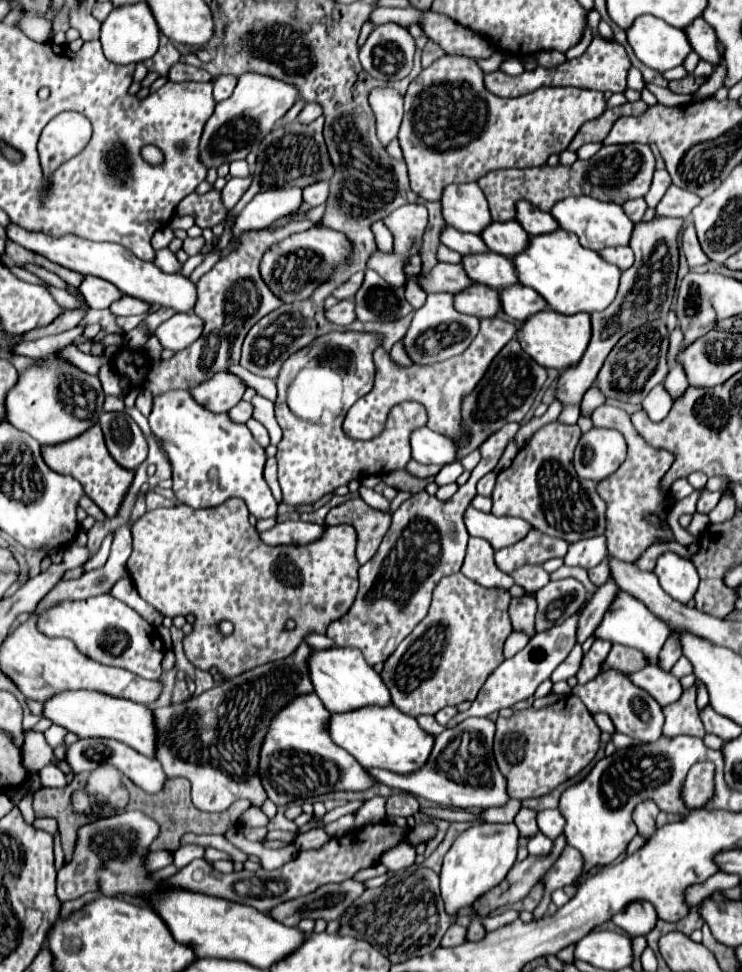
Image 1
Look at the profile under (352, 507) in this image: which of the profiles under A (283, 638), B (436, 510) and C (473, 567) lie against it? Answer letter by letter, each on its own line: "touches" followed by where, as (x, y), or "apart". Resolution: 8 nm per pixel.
A: touches (356, 537)
B: touches (380, 541)
C: apart

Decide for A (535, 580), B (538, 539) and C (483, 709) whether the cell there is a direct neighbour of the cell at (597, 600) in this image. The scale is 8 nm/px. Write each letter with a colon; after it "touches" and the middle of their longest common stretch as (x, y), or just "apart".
A: apart
B: apart
C: touches (577, 627)

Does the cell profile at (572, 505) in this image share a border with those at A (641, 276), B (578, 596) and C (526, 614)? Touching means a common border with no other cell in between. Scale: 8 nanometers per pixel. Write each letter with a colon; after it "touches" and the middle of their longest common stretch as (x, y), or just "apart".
A: touches (566, 423)
B: apart
C: apart

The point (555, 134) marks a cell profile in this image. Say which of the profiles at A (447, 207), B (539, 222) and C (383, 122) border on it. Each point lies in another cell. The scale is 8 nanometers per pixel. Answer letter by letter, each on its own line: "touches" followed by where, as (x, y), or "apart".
A: touches (455, 183)
B: apart
C: touches (402, 117)

